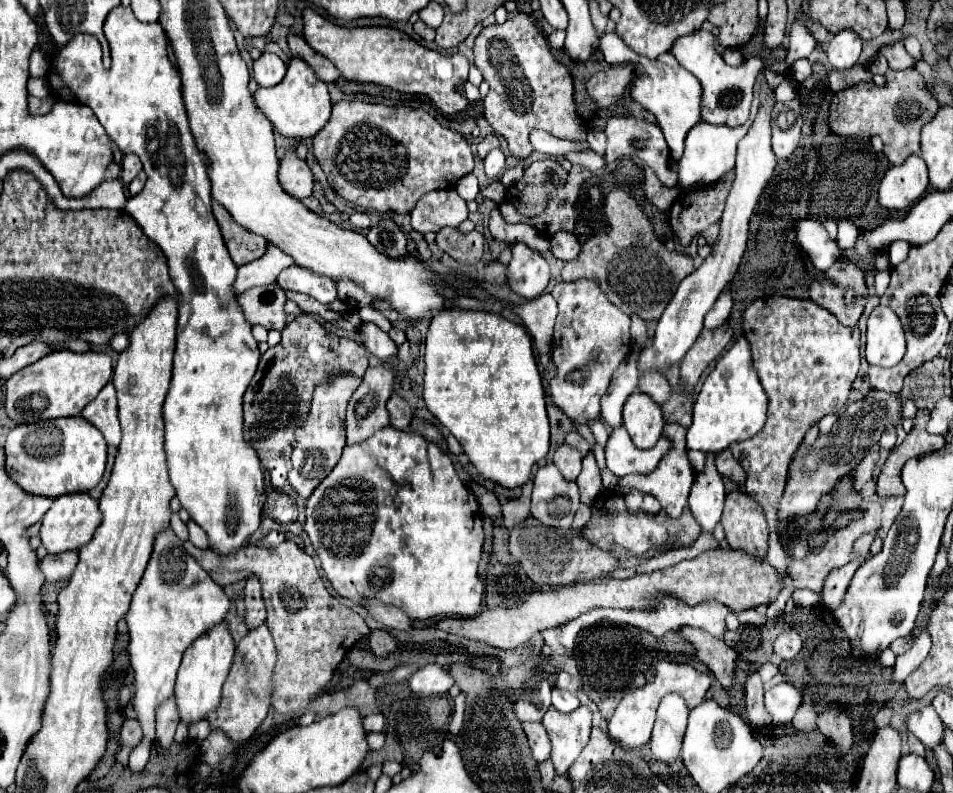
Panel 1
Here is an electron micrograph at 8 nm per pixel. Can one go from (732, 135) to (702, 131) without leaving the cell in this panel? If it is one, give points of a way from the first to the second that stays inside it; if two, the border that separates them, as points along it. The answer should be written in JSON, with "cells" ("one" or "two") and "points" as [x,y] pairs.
{"cells":"one","points":[[717,134]]}

